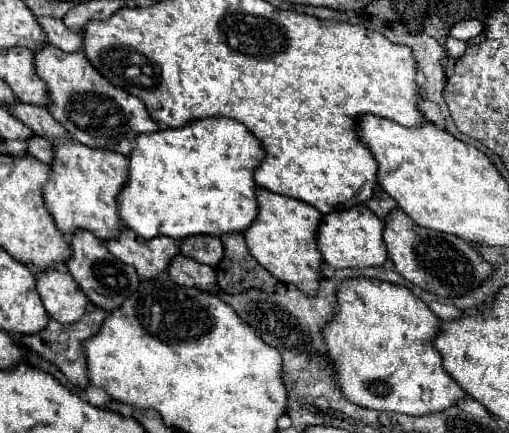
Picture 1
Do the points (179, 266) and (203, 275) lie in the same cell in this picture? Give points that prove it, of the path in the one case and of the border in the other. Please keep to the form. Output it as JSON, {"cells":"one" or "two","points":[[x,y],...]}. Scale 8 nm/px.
{"cells":"one","points":[[201,277]]}

